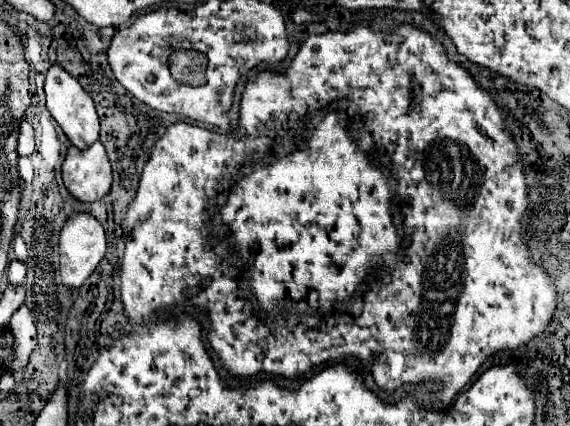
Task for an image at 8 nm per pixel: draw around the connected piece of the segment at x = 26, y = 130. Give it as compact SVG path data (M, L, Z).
M25 122L21 126L21 132L19 132L19 146L17 146L17 152L19 156L31 156L35 150L35 138L33 138L33 126L29 122Z

